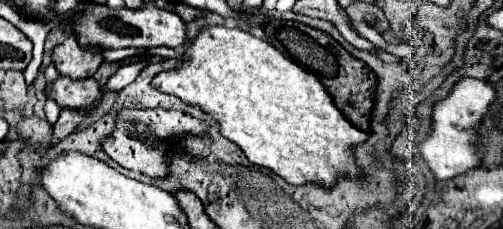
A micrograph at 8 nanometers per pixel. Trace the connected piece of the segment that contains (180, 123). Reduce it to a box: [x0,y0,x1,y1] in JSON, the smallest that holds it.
[103,109,207,177]

